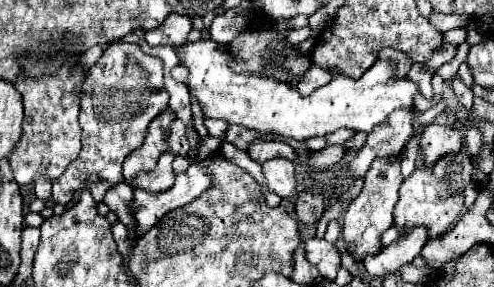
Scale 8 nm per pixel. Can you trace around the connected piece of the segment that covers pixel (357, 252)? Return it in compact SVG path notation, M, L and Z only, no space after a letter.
M397 156L375 158L369 172L365 174L365 184L359 196L353 198L343 220L343 238L347 242L347 252L351 252L357 260L363 260L365 254L377 254L377 250L381 248L381 234L393 224L393 208L399 200L401 182L401 162Z

